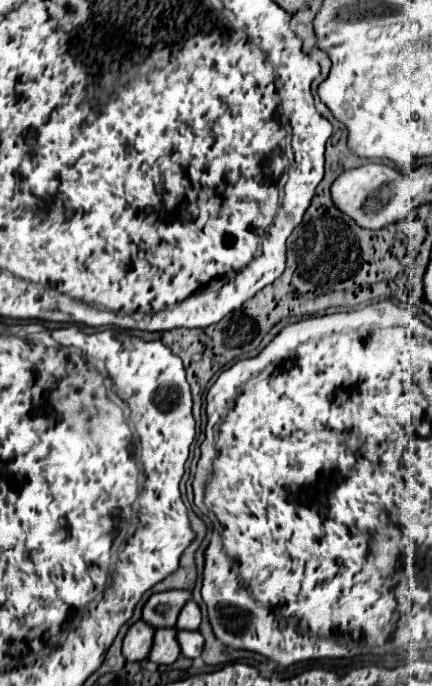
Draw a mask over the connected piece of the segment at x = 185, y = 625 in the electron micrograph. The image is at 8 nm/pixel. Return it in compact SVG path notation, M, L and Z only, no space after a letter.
M190 600L180 612L176 628L180 626L180 630L200 630L200 624L202 624L202 610L194 600Z

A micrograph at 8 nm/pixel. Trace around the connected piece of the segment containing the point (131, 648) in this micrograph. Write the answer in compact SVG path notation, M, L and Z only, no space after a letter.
M144 620L136 622L126 638L124 638L124 646L122 652L126 656L126 660L130 662L142 662L148 658L148 652L152 650L152 636L154 636L156 628L152 628L150 624L144 624Z

